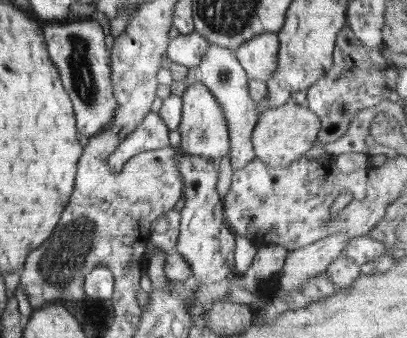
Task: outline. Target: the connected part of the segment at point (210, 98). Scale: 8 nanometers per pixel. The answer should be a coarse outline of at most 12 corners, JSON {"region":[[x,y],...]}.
{"region":[[200,79],[185,89],[180,152],[229,154],[223,108]]}

